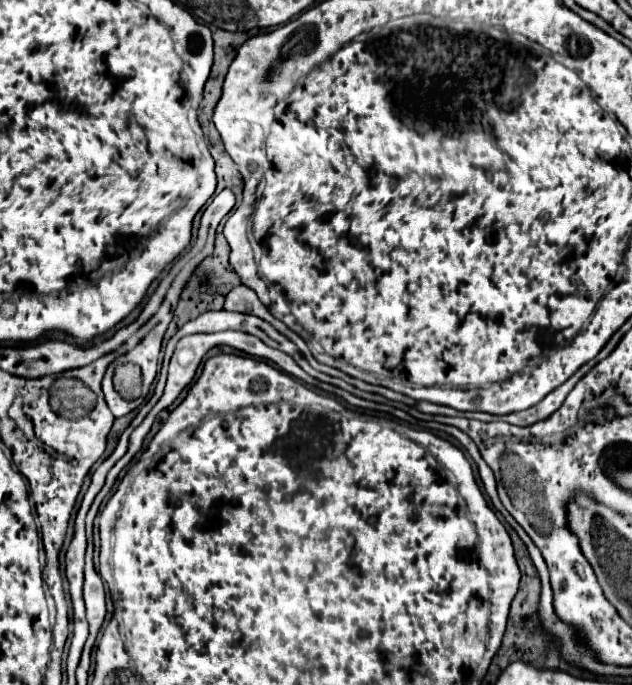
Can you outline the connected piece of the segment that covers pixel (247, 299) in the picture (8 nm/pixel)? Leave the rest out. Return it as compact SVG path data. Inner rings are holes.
M240 284L240 286L236 286L234 290L228 292L226 302L224 302L224 308L226 308L226 310L234 310L234 312L244 312L244 314L258 316L258 318L270 322L270 324L280 332L282 322L276 320L276 318L268 312L268 308L258 300L256 292L250 290L250 288L244 286L244 284Z

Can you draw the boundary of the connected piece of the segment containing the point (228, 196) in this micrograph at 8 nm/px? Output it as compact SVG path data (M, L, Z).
M229 188L222 190L215 198L212 198L212 202L210 202L210 205L207 207L207 209L215 209L215 211L212 210L212 218L214 218L212 222L218 222L218 220L221 222L223 217L235 206L235 203L236 197Z

